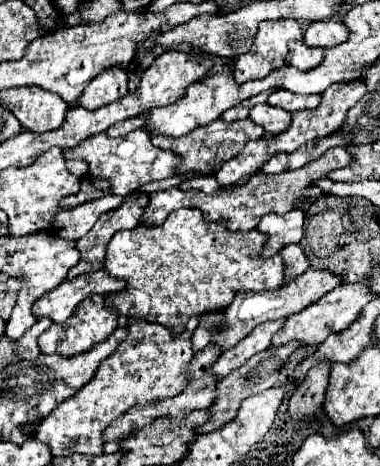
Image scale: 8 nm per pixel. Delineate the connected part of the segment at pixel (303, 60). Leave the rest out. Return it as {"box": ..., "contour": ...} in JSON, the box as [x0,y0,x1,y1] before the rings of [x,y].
{"box":[290,41,324,71],"contour":[[[290,41],[290,61],[294,67],[306,71],[306,69],[314,69],[322,63],[324,57],[324,49],[320,47],[308,47],[304,45],[304,41]]]}

